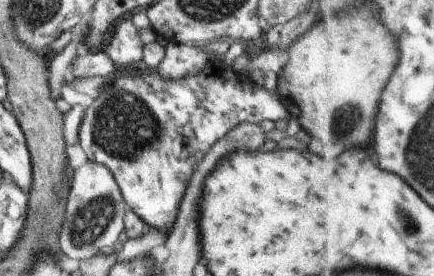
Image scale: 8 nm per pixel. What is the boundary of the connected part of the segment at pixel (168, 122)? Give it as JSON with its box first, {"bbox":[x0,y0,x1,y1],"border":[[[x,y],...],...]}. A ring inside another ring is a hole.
{"bbox":[77,62,290,231],"border":[[[210,62],[203,71],[185,75],[183,79],[161,79],[157,71],[147,75],[127,76],[116,72],[101,86],[92,103],[84,109],[77,133],[77,141],[88,161],[103,165],[119,187],[121,197],[143,222],[157,231],[171,231],[179,211],[181,199],[191,179],[193,169],[207,149],[239,123],[279,121],[290,115],[281,101],[277,101],[265,88],[256,87],[248,78],[227,66]]]}

